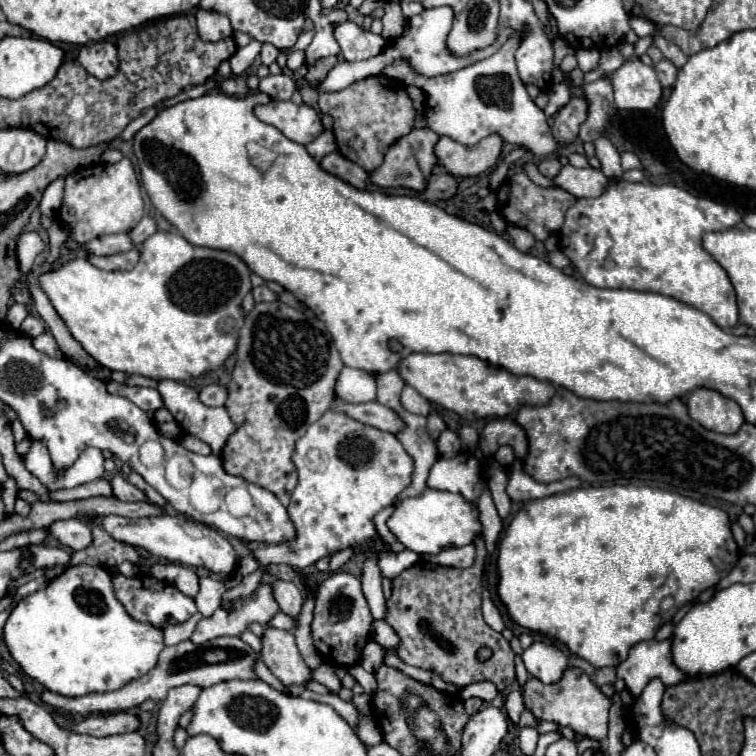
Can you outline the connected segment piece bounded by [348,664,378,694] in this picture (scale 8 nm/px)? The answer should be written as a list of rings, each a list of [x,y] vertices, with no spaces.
[[[354,664],[352,668],[348,668],[348,672],[358,680],[358,684],[364,688],[364,692],[366,692],[366,694],[374,694],[374,690],[378,688],[378,682],[376,682],[374,674],[366,672],[360,664]]]

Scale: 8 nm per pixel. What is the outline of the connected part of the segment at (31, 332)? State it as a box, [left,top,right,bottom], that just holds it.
[20,316,44,338]

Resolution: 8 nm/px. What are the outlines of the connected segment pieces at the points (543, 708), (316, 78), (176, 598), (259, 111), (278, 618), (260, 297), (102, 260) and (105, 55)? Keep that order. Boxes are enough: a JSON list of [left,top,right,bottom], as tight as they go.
[[522,668,612,742],[306,56,338,86],[112,574,196,628],[254,100,324,144],[268,612,294,630],[252,284,276,302],[88,248,138,270],[78,40,118,80]]

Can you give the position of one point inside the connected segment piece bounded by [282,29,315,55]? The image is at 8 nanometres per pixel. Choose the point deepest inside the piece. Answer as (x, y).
(305, 38)

